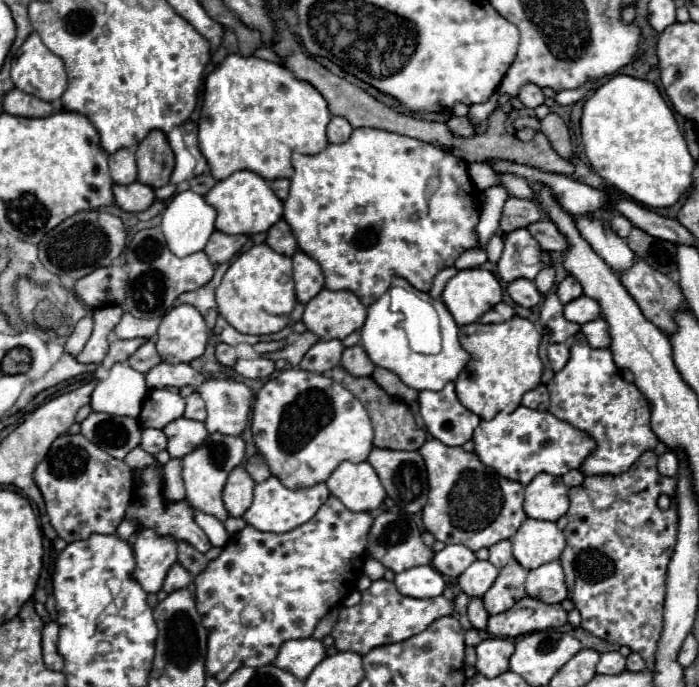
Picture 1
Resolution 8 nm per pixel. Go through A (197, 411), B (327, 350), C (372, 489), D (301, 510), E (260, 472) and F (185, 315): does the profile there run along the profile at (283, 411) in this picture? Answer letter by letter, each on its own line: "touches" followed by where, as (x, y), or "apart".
A: apart
B: touches (311, 371)
C: touches (341, 463)
D: touches (295, 489)
E: touches (265, 462)
F: apart

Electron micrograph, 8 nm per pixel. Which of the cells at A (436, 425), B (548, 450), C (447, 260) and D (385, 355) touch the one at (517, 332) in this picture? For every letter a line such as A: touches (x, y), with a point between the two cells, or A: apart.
A: touches (464, 405)
B: touches (501, 411)
C: apart
D: touches (464, 351)

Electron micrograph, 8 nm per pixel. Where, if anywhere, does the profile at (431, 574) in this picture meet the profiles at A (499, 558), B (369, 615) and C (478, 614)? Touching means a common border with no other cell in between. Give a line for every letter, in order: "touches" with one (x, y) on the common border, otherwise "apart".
A: apart
B: touches (413, 597)
C: apart

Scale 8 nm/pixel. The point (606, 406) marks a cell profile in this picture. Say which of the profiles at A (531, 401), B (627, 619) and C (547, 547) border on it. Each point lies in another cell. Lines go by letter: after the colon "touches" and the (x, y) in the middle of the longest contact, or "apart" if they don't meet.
A: touches (549, 396)
B: touches (623, 471)
C: apart

